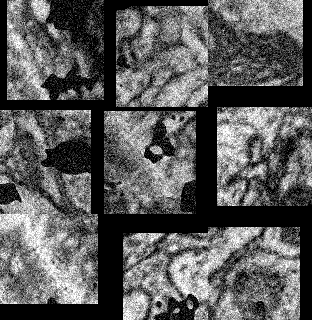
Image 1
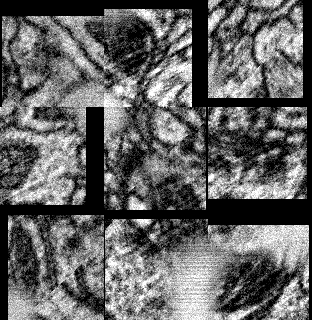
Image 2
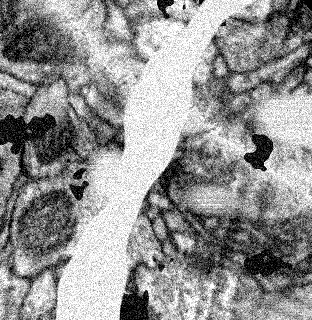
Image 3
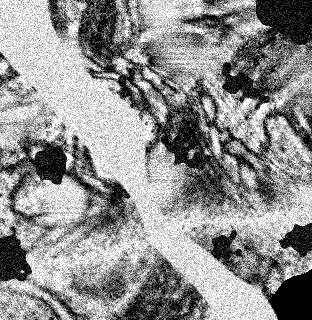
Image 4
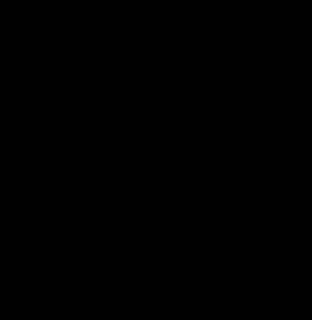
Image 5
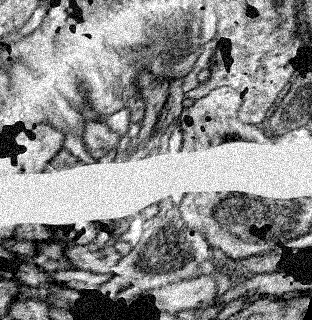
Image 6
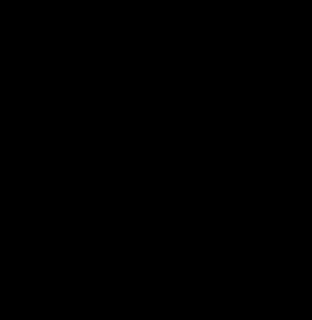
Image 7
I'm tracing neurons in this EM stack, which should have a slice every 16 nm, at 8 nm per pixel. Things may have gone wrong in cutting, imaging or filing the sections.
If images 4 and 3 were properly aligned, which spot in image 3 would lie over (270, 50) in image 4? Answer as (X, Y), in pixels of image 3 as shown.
(45, 213)

